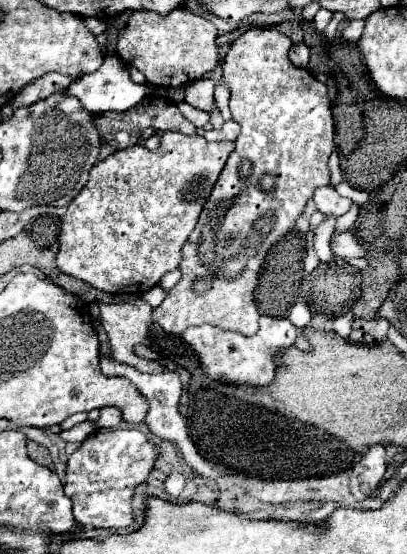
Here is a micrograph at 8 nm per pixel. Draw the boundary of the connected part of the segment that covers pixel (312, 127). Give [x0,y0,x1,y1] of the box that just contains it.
[151,28,335,336]

